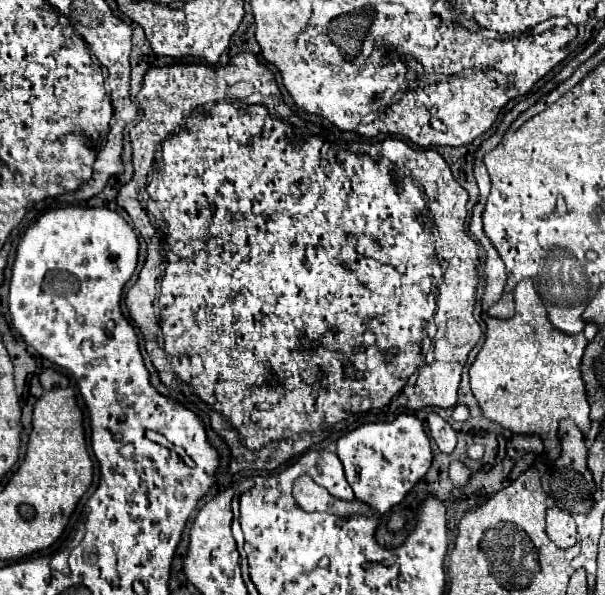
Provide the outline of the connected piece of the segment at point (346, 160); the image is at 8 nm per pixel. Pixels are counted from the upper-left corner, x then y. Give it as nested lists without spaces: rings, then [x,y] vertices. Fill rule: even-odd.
[[[238,54],[238,56],[234,56],[234,58],[232,58],[232,60],[230,60],[230,62],[228,62],[228,64],[226,64],[226,66],[224,66],[224,68],[210,68],[210,66],[204,66],[204,64],[172,64],[172,66],[156,66],[156,68],[150,68],[150,70],[148,70],[148,72],[146,72],[146,76],[144,76],[144,82],[142,82],[142,90],[140,90],[140,92],[138,92],[138,104],[140,104],[140,108],[142,108],[142,118],[140,118],[140,122],[138,122],[138,124],[136,124],[136,126],[134,126],[134,128],[130,128],[130,140],[132,140],[132,164],[134,164],[134,176],[132,176],[132,180],[130,180],[130,182],[126,182],[126,184],[124,184],[124,186],[122,186],[122,188],[120,188],[120,192],[118,192],[118,198],[116,198],[116,202],[118,202],[118,206],[122,206],[122,208],[124,208],[124,210],[126,210],[126,212],[128,212],[128,214],[130,214],[130,218],[132,218],[132,222],[134,222],[134,226],[136,226],[136,228],[138,228],[138,230],[140,230],[140,234],[142,234],[142,238],[144,238],[144,240],[146,240],[146,244],[148,244],[148,256],[146,256],[146,262],[144,262],[144,266],[142,266],[142,270],[140,270],[140,276],[138,276],[138,280],[136,280],[136,284],[134,284],[134,286],[132,286],[132,288],[130,288],[130,290],[128,290],[128,294],[126,294],[126,306],[128,306],[128,312],[130,312],[130,318],[132,318],[132,320],[134,320],[134,324],[136,324],[136,326],[138,326],[138,328],[140,328],[140,332],[142,332],[142,334],[144,334],[144,318],[154,318],[154,310],[155,310],[155,312],[157,312],[157,313],[159,313],[159,319],[160,319],[160,324],[162,324],[162,338],[164,338],[164,350],[166,350],[166,352],[164,352],[164,350],[162,350],[162,348],[160,348],[160,344],[158,344],[158,338],[156,338],[156,336],[144,336],[144,340],[146,340],[146,346],[148,346],[148,354],[150,354],[150,358],[152,358],[152,364],[154,364],[154,366],[156,366],[156,370],[158,370],[158,374],[160,374],[160,380],[162,380],[162,382],[164,382],[164,384],[166,384],[166,386],[170,386],[170,388],[174,388],[174,386],[180,386],[180,382],[178,382],[178,378],[180,378],[180,380],[184,380],[184,382],[188,382],[188,384],[190,384],[190,386],[192,386],[192,390],[194,390],[194,394],[198,394],[198,396],[200,396],[200,398],[202,398],[202,400],[204,400],[204,402],[206,402],[206,404],[210,404],[210,406],[212,406],[212,408],[214,408],[214,410],[216,410],[216,412],[214,412],[214,410],[210,410],[210,418],[212,418],[212,428],[214,428],[214,430],[216,430],[216,432],[218,432],[218,434],[220,434],[220,436],[222,436],[222,438],[224,438],[224,440],[226,440],[226,444],[228,444],[228,446],[230,446],[230,450],[232,450],[232,462],[230,462],[230,466],[228,466],[228,472],[230,472],[230,474],[236,474],[236,472],[242,472],[242,470],[258,470],[258,468],[266,468],[266,470],[272,470],[272,468],[278,468],[278,466],[280,466],[280,464],[282,464],[282,462],[286,462],[286,460],[290,460],[290,458],[292,458],[292,456],[298,456],[298,454],[300,454],[300,452],[304,452],[304,450],[306,450],[306,448],[308,448],[308,446],[310,446],[310,444],[312,444],[312,442],[314,442],[314,438],[310,438],[310,436],[298,436],[298,438],[290,438],[290,436],[294,436],[294,434],[302,434],[302,432],[314,432],[314,430],[318,430],[318,428],[326,428],[326,426],[334,426],[334,424],[336,424],[336,422],[340,422],[340,420],[344,420],[344,418],[346,418],[346,416],[348,416],[348,414],[358,414],[358,412],[368,412],[368,410],[372,410],[372,408],[382,408],[382,406],[384,406],[384,404],[388,404],[388,402],[390,402],[390,400],[392,400],[392,398],[394,398],[394,396],[396,396],[396,394],[398,394],[398,392],[400,392],[400,390],[401,390],[401,391],[404,391],[404,392],[402,392],[402,393],[401,393],[401,394],[399,394],[399,395],[398,395],[398,396],[396,396],[396,397],[395,397],[395,398],[394,398],[394,399],[393,399],[393,400],[392,400],[392,401],[391,401],[391,402],[390,402],[390,404],[389,404],[389,406],[388,406],[388,408],[389,408],[389,409],[388,409],[388,413],[394,413],[394,412],[395,412],[395,411],[396,411],[396,410],[398,410],[398,409],[399,409],[399,408],[401,408],[401,407],[403,407],[403,408],[405,408],[405,407],[406,407],[406,408],[408,408],[408,409],[409,409],[409,410],[412,410],[412,411],[414,411],[414,412],[415,412],[415,411],[418,411],[418,410],[420,410],[420,408],[426,408],[426,406],[440,406],[440,408],[452,408],[452,406],[454,406],[454,404],[456,404],[456,398],[458,398],[458,386],[460,386],[460,376],[462,376],[462,370],[464,370],[464,364],[466,364],[466,356],[468,356],[468,352],[470,352],[470,350],[472,350],[472,348],[474,348],[474,346],[476,346],[476,344],[478,344],[478,340],[480,340],[480,336],[482,336],[482,330],[480,330],[480,326],[478,326],[478,322],[476,322],[476,320],[474,320],[474,314],[472,314],[472,310],[474,310],[474,292],[476,292],[476,286],[478,286],[478,274],[476,274],[476,268],[474,268],[474,266],[476,266],[476,260],[478,260],[478,244],[476,244],[476,242],[474,242],[474,240],[472,240],[472,238],[470,238],[470,236],[468,236],[468,234],[466,234],[466,230],[464,230],[464,222],[466,222],[466,208],[464,208],[464,206],[466,206],[466,202],[468,202],[468,192],[466,192],[466,190],[464,190],[464,188],[462,188],[462,186],[460,186],[460,184],[458,184],[458,182],[456,182],[456,180],[454,180],[454,176],[452,176],[452,172],[450,172],[450,168],[448,168],[448,164],[446,164],[446,162],[444,162],[444,158],[442,158],[442,156],[440,156],[440,154],[438,154],[438,152],[434,152],[434,150],[427,150],[427,149],[422,149],[422,150],[420,150],[420,149],[413,149],[413,148],[411,148],[411,147],[410,147],[410,146],[408,146],[408,145],[407,145],[407,144],[406,144],[406,143],[404,143],[404,142],[403,142],[403,141],[401,141],[401,140],[399,140],[399,139],[396,139],[396,138],[390,138],[390,137],[388,137],[388,138],[387,138],[387,139],[385,139],[385,140],[384,140],[384,142],[380,142],[380,144],[360,144],[360,146],[358,146],[358,148],[350,148],[350,150],[348,150],[348,146],[346,146],[346,150],[342,150],[342,148],[340,148],[340,146],[338,146],[338,144],[334,144],[334,142],[328,142],[328,140],[326,140],[326,138],[324,138],[324,136],[322,136],[322,134],[312,134],[312,132],[310,132],[310,130],[308,130],[308,128],[306,128],[306,124],[304,124],[304,122],[302,122],[302,124],[292,124],[292,122],[291,122],[291,121],[290,121],[290,120],[289,120],[289,119],[288,119],[288,120],[278,120],[278,118],[288,118],[288,116],[290,116],[290,114],[291,114],[291,116],[292,116],[292,115],[293,115],[293,110],[292,110],[292,109],[291,109],[291,111],[292,111],[292,112],[290,112],[290,110],[288,110],[288,108],[286,108],[286,106],[284,106],[284,102],[282,102],[282,96],[280,96],[280,90],[278,90],[278,86],[276,86],[276,80],[274,80],[274,74],[272,74],[272,72],[270,72],[270,70],[268,70],[268,66],[266,66],[266,64],[264,64],[264,62],[260,62],[260,60],[258,60],[258,58],[256,58],[256,56],[254,56],[254,54]],[[160,148],[162,148],[162,158],[160,158],[160,160],[158,160],[158,162],[156,162],[156,152],[158,152],[158,150],[160,150]],[[142,190],[144,190],[144,194],[146,194],[146,200],[144,200],[144,204],[146,204],[146,210],[148,210],[148,212],[150,212],[150,216],[154,216],[154,226],[156,226],[156,228],[158,228],[158,230],[160,230],[160,232],[162,232],[162,242],[160,242],[160,238],[158,238],[158,232],[156,232],[156,228],[154,228],[154,226],[152,226],[152,222],[150,222],[150,218],[148,218],[148,214],[146,214],[146,210],[144,210],[144,208],[142,208],[142,204],[140,204],[140,198],[138,198],[138,194],[140,194],[140,192],[142,192]],[[158,276],[160,276],[160,277],[159,277],[159,278],[162,278],[162,290],[160,290],[160,294],[159,294],[159,297],[160,297],[160,296],[162,296],[162,298],[159,298],[159,297],[158,297],[158,299],[157,299],[157,300],[155,300],[155,299],[156,299],[156,296],[157,296],[157,283],[156,283],[156,280],[158,280]],[[416,370],[418,370],[418,379],[417,379],[417,381],[416,381],[416,383],[415,383],[415,384],[414,384],[414,385],[413,385],[413,386],[408,386],[408,385],[406,385],[406,386],[405,386],[405,387],[404,387],[404,384],[406,384],[406,380],[408,380],[408,378],[410,378],[410,376],[412,376],[412,374],[414,374],[414,372],[416,372]]]

